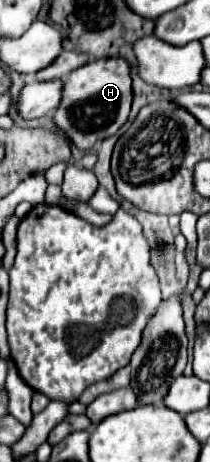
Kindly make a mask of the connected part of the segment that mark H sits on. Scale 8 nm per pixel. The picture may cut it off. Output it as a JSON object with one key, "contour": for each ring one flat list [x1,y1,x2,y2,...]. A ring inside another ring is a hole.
{"contour":[[101,58,87,62,85,66,73,70,63,80,61,102,53,112,53,122,67,138,79,148,89,152,97,140,111,138,129,116,131,108,131,76,129,64,123,58]]}

